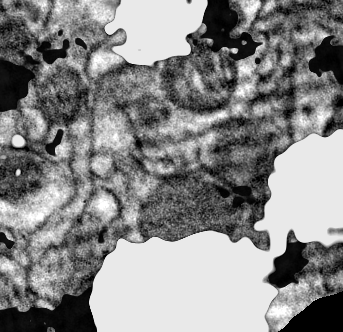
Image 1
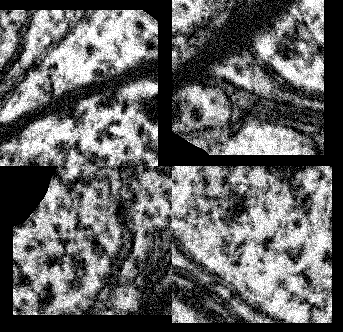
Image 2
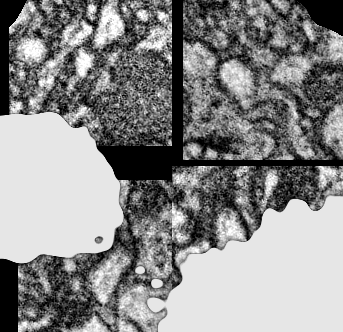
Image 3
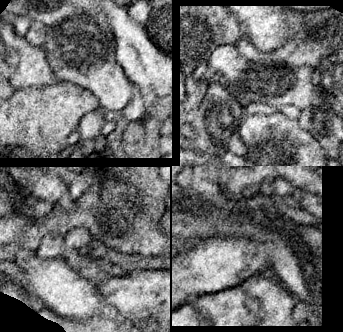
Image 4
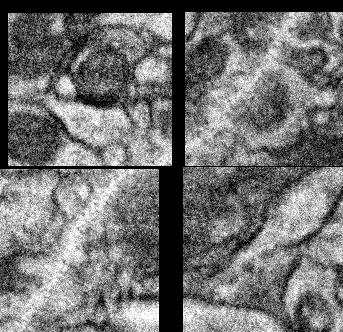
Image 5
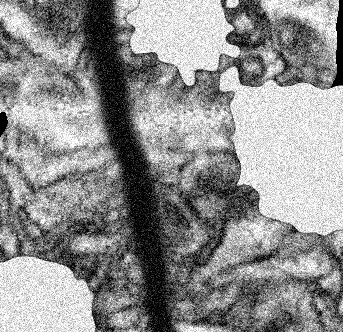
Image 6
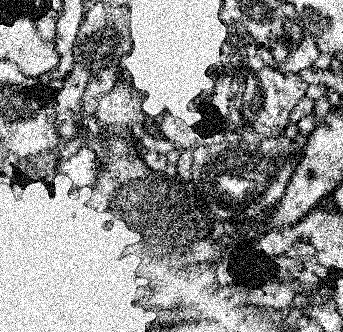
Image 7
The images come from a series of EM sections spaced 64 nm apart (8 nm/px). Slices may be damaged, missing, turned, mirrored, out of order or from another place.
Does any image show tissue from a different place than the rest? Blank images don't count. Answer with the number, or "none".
2

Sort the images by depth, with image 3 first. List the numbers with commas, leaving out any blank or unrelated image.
3, 7, 1, 6, 5, 4

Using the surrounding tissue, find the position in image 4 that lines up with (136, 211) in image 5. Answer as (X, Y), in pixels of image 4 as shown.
(115, 196)

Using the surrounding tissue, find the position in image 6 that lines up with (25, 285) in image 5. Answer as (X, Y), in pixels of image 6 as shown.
(84, 262)

